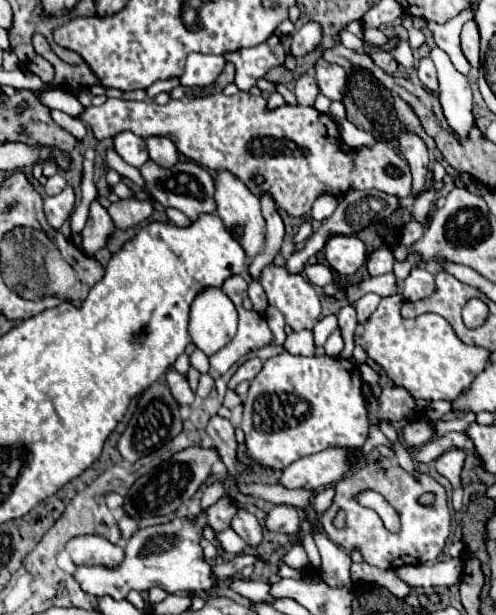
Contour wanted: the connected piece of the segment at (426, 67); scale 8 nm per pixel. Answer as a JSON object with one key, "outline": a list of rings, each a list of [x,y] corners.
{"outline":[[[421,57],[419,59],[417,73],[419,73],[419,79],[421,79],[423,87],[427,87],[429,91],[437,93],[437,73],[435,73],[435,65],[433,65],[433,61],[429,57]]]}

